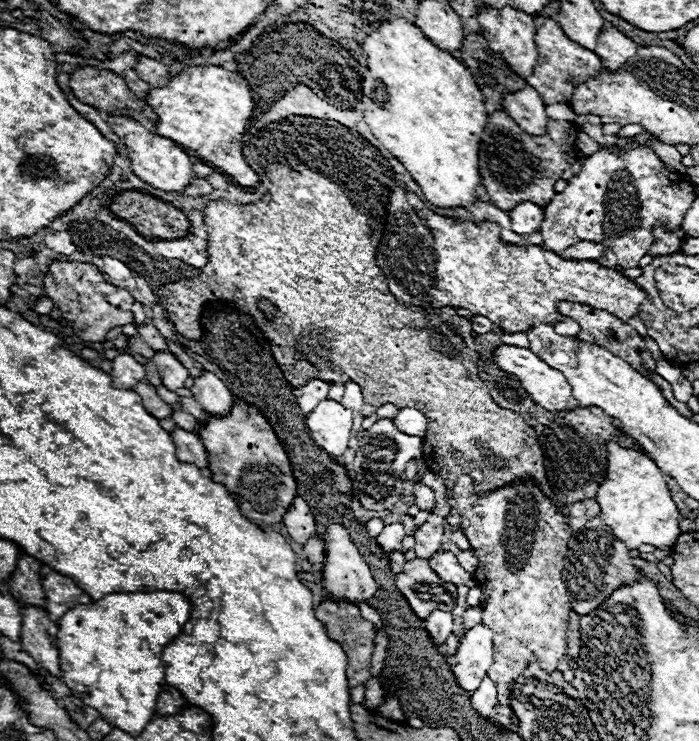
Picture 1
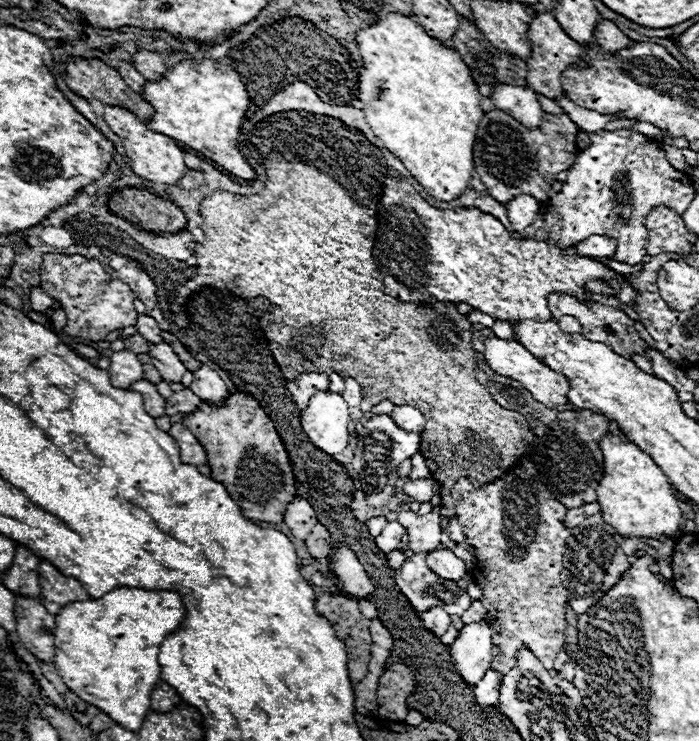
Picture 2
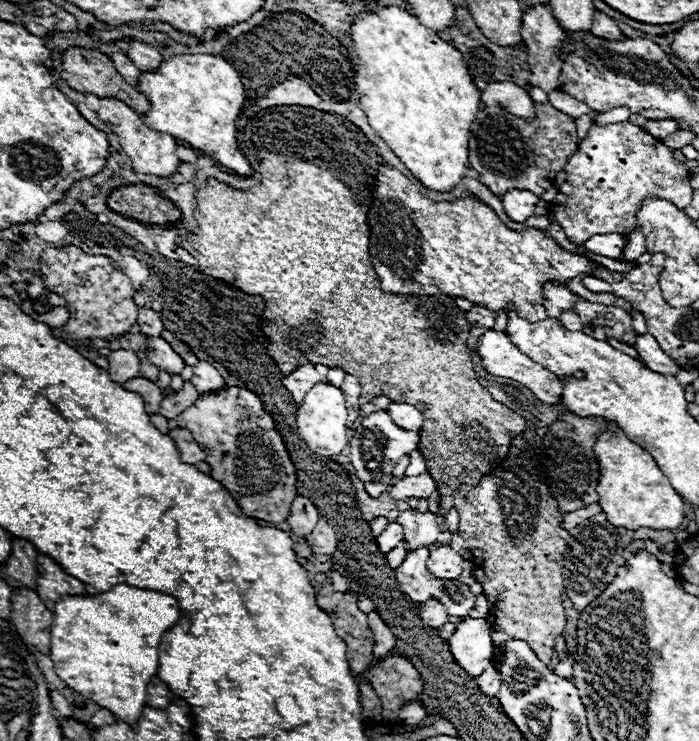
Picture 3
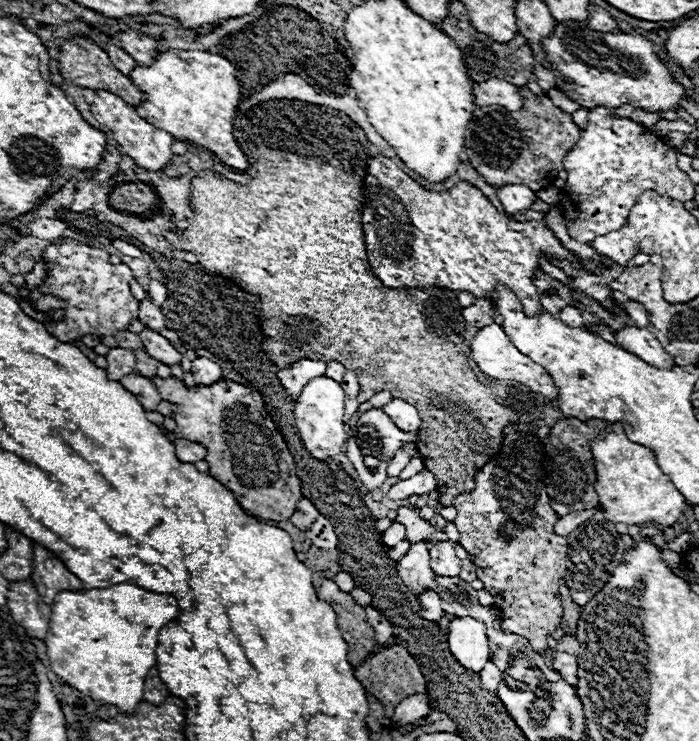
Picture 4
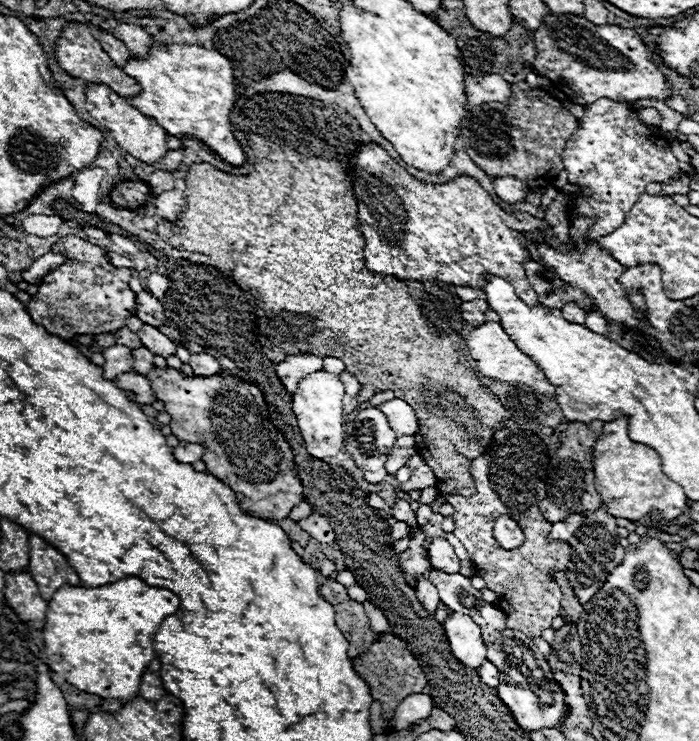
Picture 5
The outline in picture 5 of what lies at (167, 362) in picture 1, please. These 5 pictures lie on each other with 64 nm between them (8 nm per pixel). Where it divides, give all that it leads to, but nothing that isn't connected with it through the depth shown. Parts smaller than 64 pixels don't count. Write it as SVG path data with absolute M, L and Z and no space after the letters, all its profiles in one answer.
M142 324L142 328L136 332L138 338L142 340L142 344L154 352L154 354L162 354L162 356L172 356L176 352L176 344L164 336L158 328L150 326L150 324Z

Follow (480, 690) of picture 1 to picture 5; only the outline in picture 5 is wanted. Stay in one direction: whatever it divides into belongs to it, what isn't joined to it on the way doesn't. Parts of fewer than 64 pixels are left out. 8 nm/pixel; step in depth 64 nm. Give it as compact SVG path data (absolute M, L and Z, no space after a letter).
M484 662L482 664L482 668L478 670L478 674L480 674L480 680L482 680L482 684L486 684L486 686L490 686L490 688L498 688L498 684L500 684L500 672L498 672L498 668L492 664L492 662Z

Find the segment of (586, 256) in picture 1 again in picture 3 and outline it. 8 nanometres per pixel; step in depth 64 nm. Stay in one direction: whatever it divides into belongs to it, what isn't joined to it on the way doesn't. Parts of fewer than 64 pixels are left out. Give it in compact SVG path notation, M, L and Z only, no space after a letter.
M604 234L604 236L594 236L584 242L588 252L608 256L612 260L622 262L624 260L624 246L626 246L626 236L624 234Z

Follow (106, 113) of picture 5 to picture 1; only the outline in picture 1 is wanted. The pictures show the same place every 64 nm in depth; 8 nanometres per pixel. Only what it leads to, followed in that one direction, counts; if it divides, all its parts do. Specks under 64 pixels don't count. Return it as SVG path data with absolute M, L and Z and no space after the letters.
M108 114L106 122L114 130L114 134L120 136L120 140L126 144L128 158L132 162L132 170L138 178L148 182L150 186L164 190L164 192L182 192L184 186L192 180L194 172L190 170L190 156L170 138L158 136L148 132L142 124L138 124L130 116L118 116L118 114Z

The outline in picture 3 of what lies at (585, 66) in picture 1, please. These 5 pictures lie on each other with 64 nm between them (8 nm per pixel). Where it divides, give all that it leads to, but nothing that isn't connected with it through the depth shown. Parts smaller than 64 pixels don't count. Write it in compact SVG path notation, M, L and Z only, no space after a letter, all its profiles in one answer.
M536 4L536 6L530 6L528 10L524 10L520 34L524 38L524 44L528 46L528 58L530 58L532 76L528 78L528 82L532 86L542 88L544 92L556 90L558 88L558 70L562 68L562 56L558 54L558 46L564 40L564 32L562 32L560 24L554 20L552 12L544 4Z

